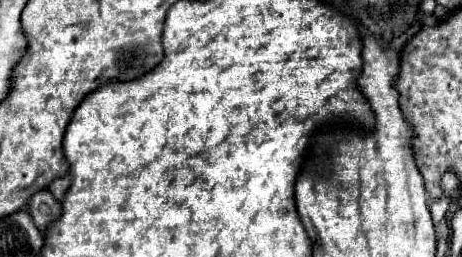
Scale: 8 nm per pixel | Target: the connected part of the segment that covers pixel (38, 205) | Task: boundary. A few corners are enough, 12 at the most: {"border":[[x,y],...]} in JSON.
{"border":[[47,189],[29,197],[25,209],[39,231],[61,215]]}

